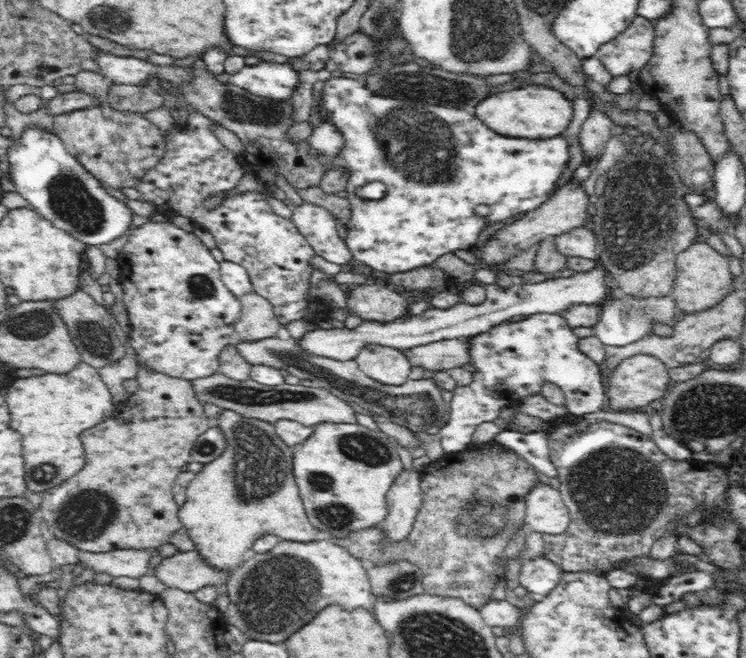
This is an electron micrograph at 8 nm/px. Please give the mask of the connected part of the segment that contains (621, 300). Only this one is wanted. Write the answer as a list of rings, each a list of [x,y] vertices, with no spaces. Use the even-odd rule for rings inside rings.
[[[619,293],[617,297],[609,298],[609,301],[603,306],[602,315],[599,321],[593,326],[596,337],[605,346],[626,346],[631,342],[640,340],[643,336],[652,332],[652,323],[664,323],[673,326],[676,319],[680,319],[680,310],[675,306],[675,300],[670,296],[648,296],[648,298],[636,298],[629,294]]]

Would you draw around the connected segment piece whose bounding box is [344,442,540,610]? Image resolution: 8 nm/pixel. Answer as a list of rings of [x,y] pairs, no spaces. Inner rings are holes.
[[[471,443],[461,452],[446,454],[444,458],[431,462],[420,474],[423,506],[404,540],[388,541],[381,522],[370,524],[370,528],[350,532],[344,538],[344,549],[360,560],[360,564],[366,569],[379,567],[384,563],[399,563],[400,559],[416,564],[423,570],[420,582],[430,595],[456,597],[480,610],[492,600],[492,588],[496,588],[500,580],[505,580],[508,558],[504,550],[508,548],[508,542],[516,536],[516,532],[520,532],[520,528],[524,528],[524,524],[526,532],[530,530],[525,522],[525,500],[531,488],[540,484],[537,468],[499,443]]]

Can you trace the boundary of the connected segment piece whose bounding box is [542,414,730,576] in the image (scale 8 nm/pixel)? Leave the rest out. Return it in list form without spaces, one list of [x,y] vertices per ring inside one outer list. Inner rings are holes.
[[[566,414],[553,420],[553,424],[545,431],[550,460],[558,471],[558,490],[564,504],[569,508],[571,523],[562,535],[542,533],[545,545],[543,556],[556,563],[563,571],[588,571],[603,576],[616,569],[624,559],[650,555],[654,538],[660,540],[667,534],[667,526],[673,523],[670,520],[674,516],[686,518],[698,504],[698,500],[706,502],[706,510],[724,510],[726,482],[730,486],[726,467],[700,458],[690,461],[672,460],[642,432],[615,423],[593,423],[587,432],[580,433],[576,428],[580,419],[582,418]],[[702,492],[710,492],[710,498],[706,498]]]

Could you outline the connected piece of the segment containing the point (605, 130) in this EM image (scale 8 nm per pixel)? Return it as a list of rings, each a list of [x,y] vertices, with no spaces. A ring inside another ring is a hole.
[[[600,109],[590,111],[579,132],[579,141],[581,142],[585,164],[602,156],[606,142],[611,137],[611,128],[613,128],[613,122],[610,115],[606,115]]]

